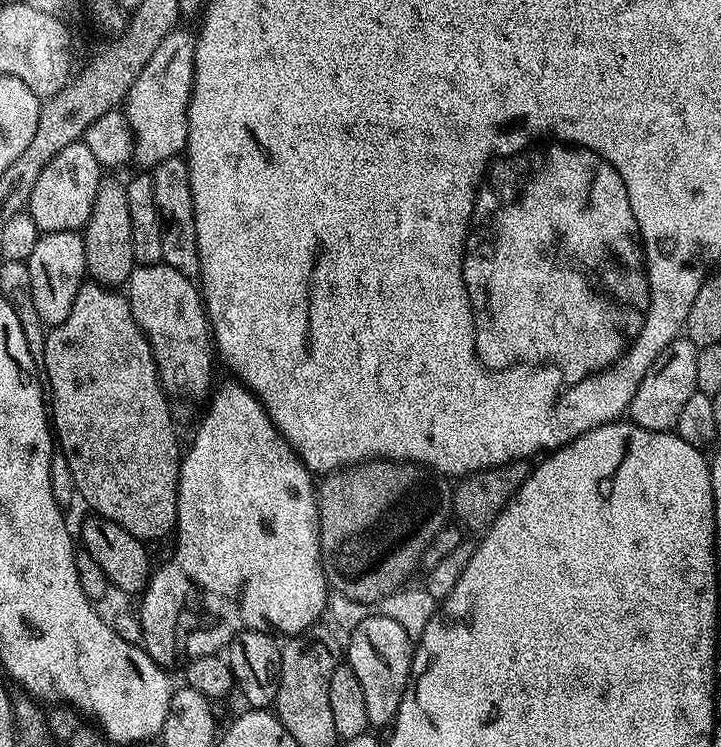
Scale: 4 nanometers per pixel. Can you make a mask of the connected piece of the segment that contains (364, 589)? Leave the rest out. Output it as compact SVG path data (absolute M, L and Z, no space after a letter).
M379 458L345 466L325 475L321 480L324 481L319 481L318 484L316 509L320 511L320 563L324 566L324 577L328 579L329 585L335 591L341 592L346 598L371 606L379 605L387 596L405 587L406 582L404 582L404 579L415 570L416 564L418 568L418 565L423 561L426 546L430 546L434 534L438 534L438 530L449 523L450 517L453 515L453 485L451 483L448 485L448 480L444 477L444 474L441 474L435 468L429 468L422 464L413 464L406 460L381 460Z

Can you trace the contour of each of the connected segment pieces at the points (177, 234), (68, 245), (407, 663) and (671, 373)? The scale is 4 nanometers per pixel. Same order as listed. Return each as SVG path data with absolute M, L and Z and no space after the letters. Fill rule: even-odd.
M180 154L166 158L151 169L150 175L154 182L154 206L158 210L162 230L162 261L182 274L193 278L199 277L200 255L194 230L194 210L188 185L187 159Z
M79 231L46 232L34 246L34 254L26 261L30 270L30 294L34 294L34 310L45 326L61 324L74 306L78 290L86 282L86 250Z
M373 614L362 619L346 640L346 662L354 670L358 683L362 686L362 694L366 697L366 718L373 729L391 725L398 714L398 706L404 697L404 691L410 678L412 669L412 654L414 640L408 636L406 630L394 622L394 619L381 614Z
M678 338L658 354L654 366L646 370L646 378L638 386L634 398L630 402L627 415L631 423L651 432L671 432L678 422L678 414L686 407L690 394L697 392L698 349L691 340Z

